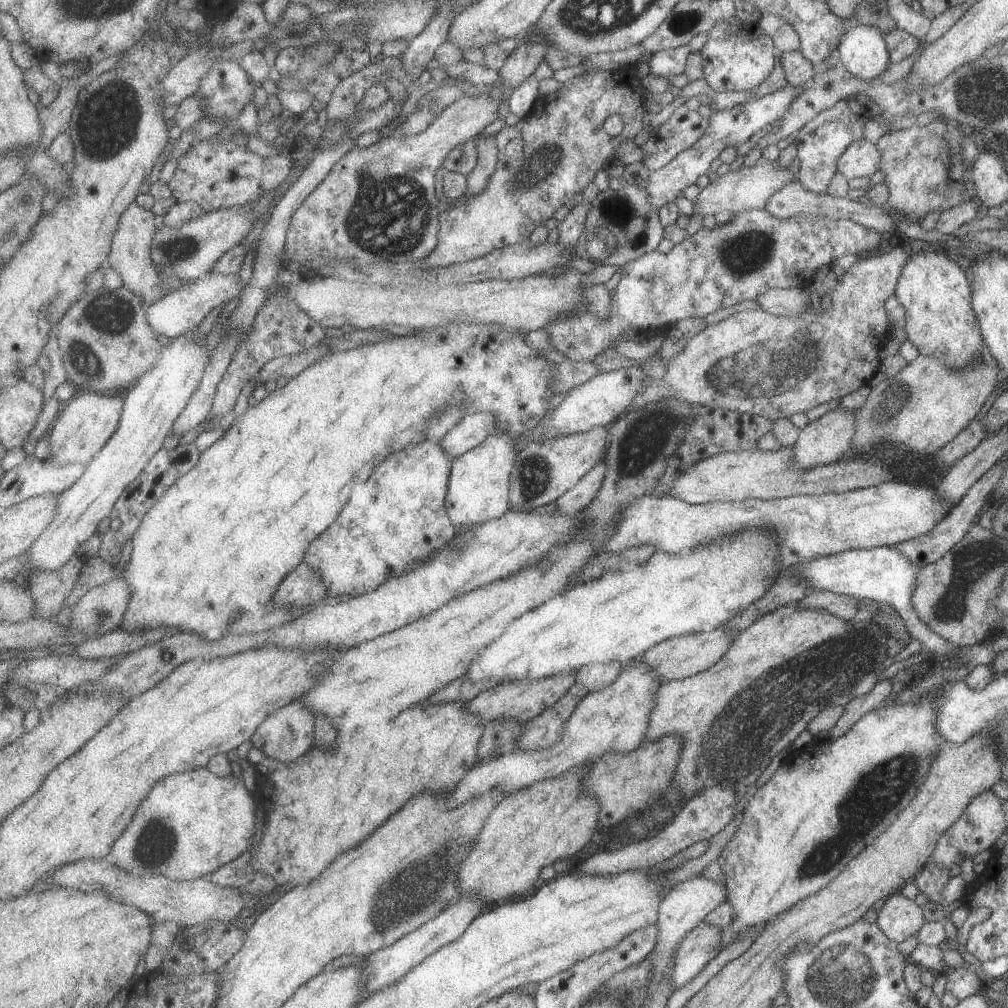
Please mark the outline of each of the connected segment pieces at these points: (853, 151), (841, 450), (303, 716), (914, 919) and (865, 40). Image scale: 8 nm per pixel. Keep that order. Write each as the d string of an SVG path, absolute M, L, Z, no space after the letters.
M865 139L853 141L837 159L837 173L846 179L871 177L879 168L881 152Z
M839 406L801 427L795 446L792 446L791 468L807 470L807 468L823 466L848 456L851 451L851 438L855 434L855 411L848 411Z
M296 699L291 704L275 710L267 716L267 720L257 729L251 742L267 757L271 757L281 764L292 764L305 756L315 746L316 718L309 708L305 708L302 699Z
M899 892L886 897L876 915L875 920L881 932L896 943L917 933L925 921L921 915L921 906Z
M875 26L849 27L839 38L837 61L858 79L879 77L890 63L883 36Z

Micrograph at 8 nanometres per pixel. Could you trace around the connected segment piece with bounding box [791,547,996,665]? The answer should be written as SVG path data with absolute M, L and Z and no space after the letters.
M875 547L870 549L857 549L831 554L831 556L817 556L813 560L805 560L794 564L791 574L805 582L809 588L813 586L813 591L829 590L835 594L845 594L853 598L869 598L877 603L891 606L901 617L906 626L909 636L917 642L923 644L922 650L931 652L936 663L948 663L959 660L964 664L991 665L996 653L989 648L985 648L984 643L974 644L973 646L958 647L955 644L945 642L940 636L931 632L919 620L917 614L911 606L911 594L917 588L915 586L915 576L920 567L911 564L905 556L901 556L895 548Z

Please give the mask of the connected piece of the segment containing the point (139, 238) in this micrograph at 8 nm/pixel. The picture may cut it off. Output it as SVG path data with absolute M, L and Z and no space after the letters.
M131 204L129 210L119 220L117 232L113 236L112 251L108 258L108 262L123 278L126 287L138 297L141 297L146 307L163 300L164 297L163 278L161 278L151 254L153 238L155 238L157 230L155 214L151 210L145 210L139 204Z

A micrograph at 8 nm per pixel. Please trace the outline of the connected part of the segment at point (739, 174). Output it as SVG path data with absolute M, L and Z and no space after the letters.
M759 158L755 164L744 167L736 163L729 172L719 175L697 194L695 202L692 202L693 213L701 216L714 215L721 210L727 210L732 214L742 213L751 209L763 209L769 202L769 198L780 188L795 182L795 178L787 166L777 166L777 160L768 161Z

